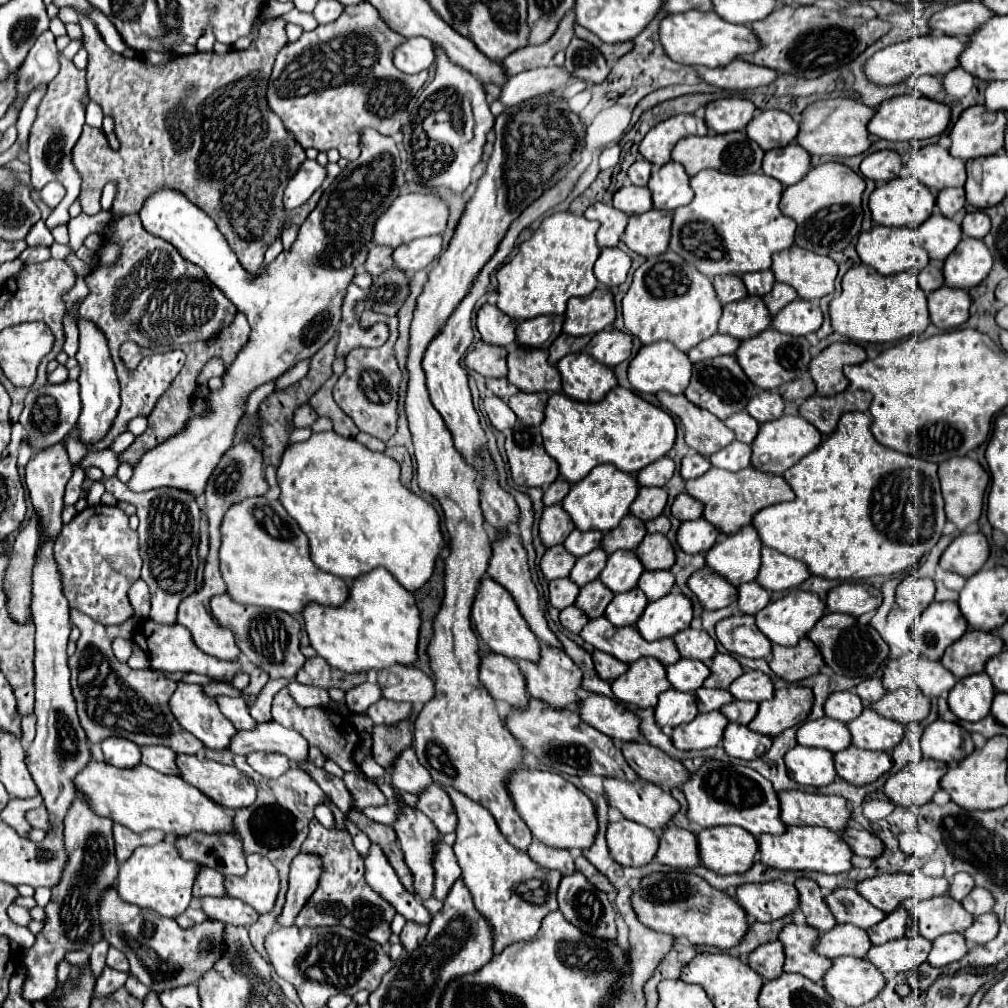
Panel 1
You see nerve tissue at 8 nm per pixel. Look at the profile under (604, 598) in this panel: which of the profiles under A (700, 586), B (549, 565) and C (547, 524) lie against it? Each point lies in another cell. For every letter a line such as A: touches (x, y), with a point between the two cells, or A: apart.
A: apart
B: apart
C: apart

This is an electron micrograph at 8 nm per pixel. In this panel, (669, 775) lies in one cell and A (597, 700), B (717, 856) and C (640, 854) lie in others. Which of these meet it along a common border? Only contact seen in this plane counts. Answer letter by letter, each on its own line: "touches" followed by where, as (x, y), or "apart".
A: touches (630, 740)
B: apart
C: apart

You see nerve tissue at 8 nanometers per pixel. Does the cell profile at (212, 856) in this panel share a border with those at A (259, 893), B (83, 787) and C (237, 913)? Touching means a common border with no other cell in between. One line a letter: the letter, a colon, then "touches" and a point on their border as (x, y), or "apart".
A: touches (243, 873)
B: touches (205, 832)
C: apart

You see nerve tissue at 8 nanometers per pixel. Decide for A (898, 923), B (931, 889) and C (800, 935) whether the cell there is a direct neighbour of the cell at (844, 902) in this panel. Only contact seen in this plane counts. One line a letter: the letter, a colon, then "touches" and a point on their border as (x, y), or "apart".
A: touches (877, 923)
B: touches (869, 902)
C: apart

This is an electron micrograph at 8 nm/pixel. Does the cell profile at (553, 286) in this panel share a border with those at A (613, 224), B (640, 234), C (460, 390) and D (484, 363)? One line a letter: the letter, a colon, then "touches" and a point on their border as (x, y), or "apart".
A: touches (597, 229)
B: apart
C: touches (500, 264)
D: apart

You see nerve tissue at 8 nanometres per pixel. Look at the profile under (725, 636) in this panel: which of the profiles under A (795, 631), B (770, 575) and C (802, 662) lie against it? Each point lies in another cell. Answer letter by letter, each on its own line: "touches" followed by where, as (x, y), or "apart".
A: touches (761, 631)
B: apart
C: touches (770, 652)

